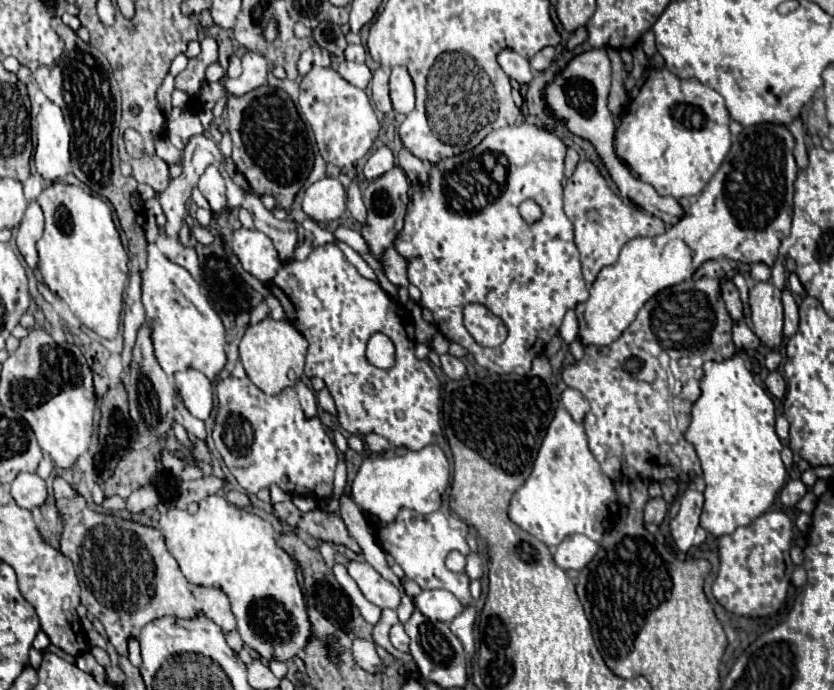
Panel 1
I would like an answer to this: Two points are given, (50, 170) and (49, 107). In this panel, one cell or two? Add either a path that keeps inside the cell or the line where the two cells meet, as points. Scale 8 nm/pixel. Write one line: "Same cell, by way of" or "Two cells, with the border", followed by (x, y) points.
Same cell, by way of (49, 139)

